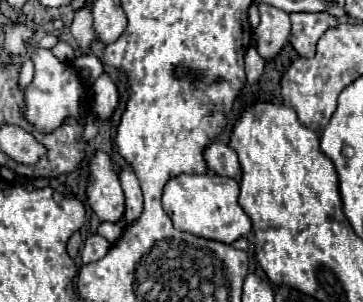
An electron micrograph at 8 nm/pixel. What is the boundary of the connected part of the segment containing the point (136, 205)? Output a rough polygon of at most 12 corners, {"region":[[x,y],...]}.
{"region":[[130,166],[120,170],[124,216],[130,224],[142,212],[140,182]]}

